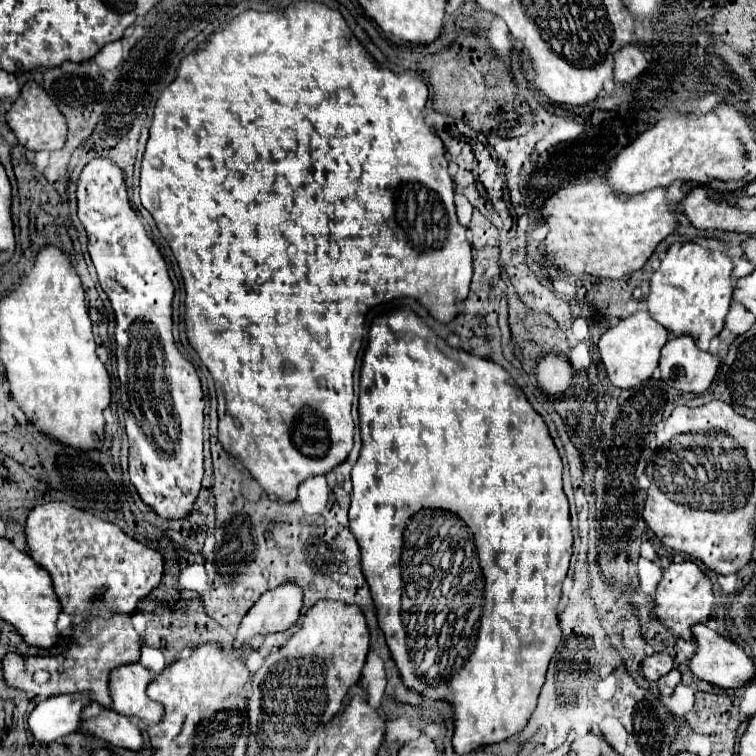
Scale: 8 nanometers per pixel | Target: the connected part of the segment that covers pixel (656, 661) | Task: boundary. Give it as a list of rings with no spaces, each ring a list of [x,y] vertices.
[[[651,654],[641,662],[641,672],[649,682],[659,680],[669,670],[673,670],[673,660],[667,654]]]

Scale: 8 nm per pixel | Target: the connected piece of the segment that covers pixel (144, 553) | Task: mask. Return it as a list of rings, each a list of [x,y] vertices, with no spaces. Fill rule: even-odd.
[[[65,502],[35,506],[25,522],[25,538],[33,560],[51,574],[63,612],[71,616],[111,618],[113,614],[133,614],[137,602],[157,588],[163,576],[159,552],[125,536],[119,526]]]

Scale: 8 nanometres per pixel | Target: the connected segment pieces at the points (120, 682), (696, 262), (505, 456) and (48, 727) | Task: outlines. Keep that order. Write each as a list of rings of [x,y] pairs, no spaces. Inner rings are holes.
[[[139,662],[125,664],[109,674],[109,692],[113,710],[123,716],[137,716],[147,722],[159,722],[163,718],[163,706],[149,700],[145,694],[155,674],[143,668]]]
[[[697,238],[693,242],[677,242],[669,248],[667,256],[663,258],[659,270],[649,280],[649,294],[645,298],[647,312],[653,320],[663,324],[675,336],[691,336],[701,350],[709,348],[713,336],[723,330],[725,316],[729,312],[731,294],[733,294],[733,262],[725,254],[725,248],[719,240],[713,238]]]
[[[399,308],[391,314],[383,314],[375,320],[375,324],[371,326],[371,332],[369,332],[369,344],[367,344],[367,350],[365,350],[365,356],[363,356],[363,368],[361,368],[361,392],[359,392],[359,428],[361,428],[361,440],[363,440],[363,446],[361,446],[361,454],[359,454],[359,460],[353,468],[353,498],[351,498],[351,510],[349,510],[349,520],[351,520],[351,532],[355,534],[357,542],[359,542],[359,548],[361,548],[361,566],[363,566],[363,574],[365,574],[365,580],[369,584],[369,590],[371,590],[371,596],[375,600],[375,608],[377,608],[377,620],[379,620],[379,626],[385,634],[385,642],[391,650],[391,656],[399,668],[399,674],[401,674],[401,680],[403,684],[409,688],[409,690],[415,690],[419,692],[423,698],[427,700],[445,700],[449,704],[453,704],[453,720],[455,720],[455,732],[453,732],[453,750],[457,754],[467,754],[471,752],[473,748],[479,748],[479,746],[487,746],[487,744],[499,744],[511,736],[515,736],[517,732],[521,732],[535,706],[537,706],[537,696],[539,696],[539,690],[545,682],[545,672],[547,672],[547,666],[553,658],[553,652],[557,648],[557,644],[561,642],[561,628],[559,628],[559,620],[557,620],[557,604],[561,600],[561,586],[563,586],[563,580],[567,576],[567,568],[569,568],[569,560],[571,560],[571,550],[573,550],[573,534],[571,534],[571,522],[569,522],[569,504],[567,504],[567,496],[563,492],[563,486],[561,486],[561,472],[563,472],[563,464],[561,464],[561,458],[559,458],[559,452],[549,436],[549,430],[543,422],[543,418],[531,408],[531,404],[527,402],[523,390],[515,384],[515,380],[495,362],[491,360],[485,360],[485,358],[477,358],[473,354],[467,354],[463,350],[457,350],[457,348],[451,348],[445,340],[441,340],[431,328],[425,326],[425,322],[415,314],[411,312],[409,308]]]
[[[87,694],[51,696],[35,706],[29,714],[29,730],[41,744],[51,744],[71,732],[79,730],[79,712],[83,710]]]

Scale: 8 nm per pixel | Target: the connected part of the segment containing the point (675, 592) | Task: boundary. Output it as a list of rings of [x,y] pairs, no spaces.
[[[689,560],[671,562],[667,568],[663,568],[663,578],[657,584],[657,592],[655,592],[655,598],[651,604],[651,612],[675,636],[693,642],[691,626],[697,622],[709,620],[709,616],[713,612],[713,602],[715,602],[715,598],[713,598],[711,580],[699,570],[699,566],[695,562],[689,562]]]

